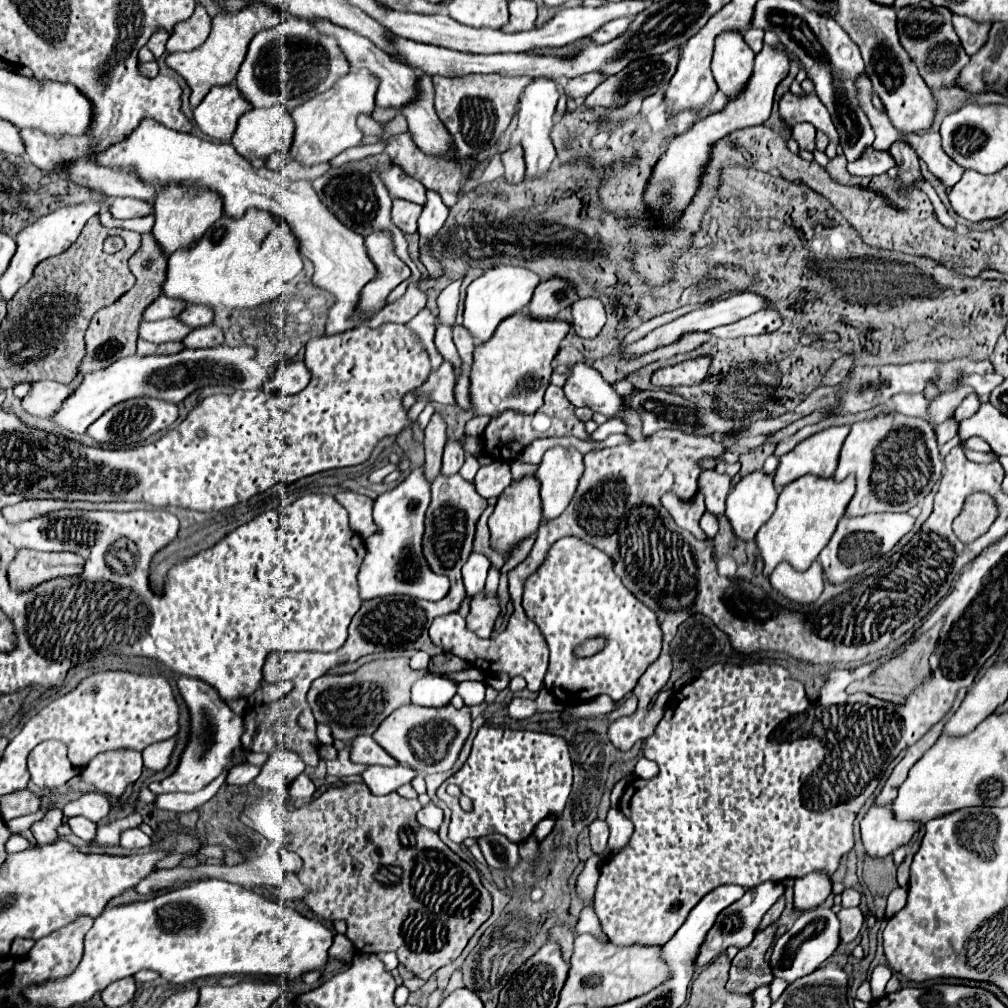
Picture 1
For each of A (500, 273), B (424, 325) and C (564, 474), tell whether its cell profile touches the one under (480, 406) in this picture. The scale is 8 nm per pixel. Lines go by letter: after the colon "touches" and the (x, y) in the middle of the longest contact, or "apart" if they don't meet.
A: touches (500, 323)
B: apart
C: apart

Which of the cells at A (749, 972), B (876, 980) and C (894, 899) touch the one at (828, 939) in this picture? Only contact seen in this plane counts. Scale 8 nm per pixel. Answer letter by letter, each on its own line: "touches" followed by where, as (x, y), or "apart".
A: touches (771, 969)
B: apart
C: apart

